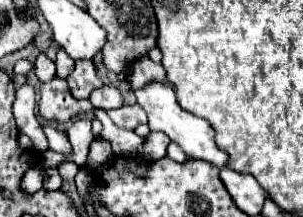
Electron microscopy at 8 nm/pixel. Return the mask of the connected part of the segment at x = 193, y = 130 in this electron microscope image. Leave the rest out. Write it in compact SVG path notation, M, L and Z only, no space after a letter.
M150 82L150 84L142 86L140 90L136 90L136 98L138 98L138 104L140 104L140 106L146 110L146 114L148 114L148 126L150 126L150 130L160 130L160 132L168 134L170 140L176 142L176 144L180 144L180 148L182 148L182 150L186 152L186 156L190 156L190 158L206 160L206 162L210 162L210 164L214 164L214 166L218 166L218 168L224 168L224 166L226 166L228 154L222 152L222 150L216 146L212 126L210 126L206 120L202 120L202 118L198 118L198 116L194 116L194 114L182 110L180 104L176 102L174 90L172 90L168 84Z

